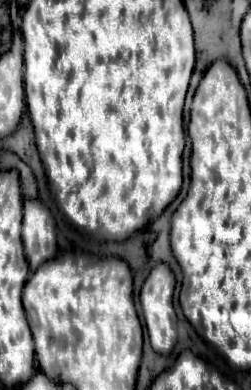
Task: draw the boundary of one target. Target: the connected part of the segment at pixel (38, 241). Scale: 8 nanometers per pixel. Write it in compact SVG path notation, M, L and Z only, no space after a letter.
M25 199L21 239L31 271L55 257L55 219L41 199Z

